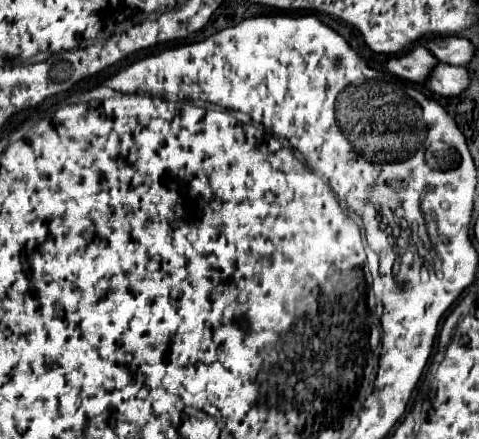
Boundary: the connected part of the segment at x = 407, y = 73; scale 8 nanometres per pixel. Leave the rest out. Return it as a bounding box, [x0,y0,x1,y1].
[385,44,437,84]

